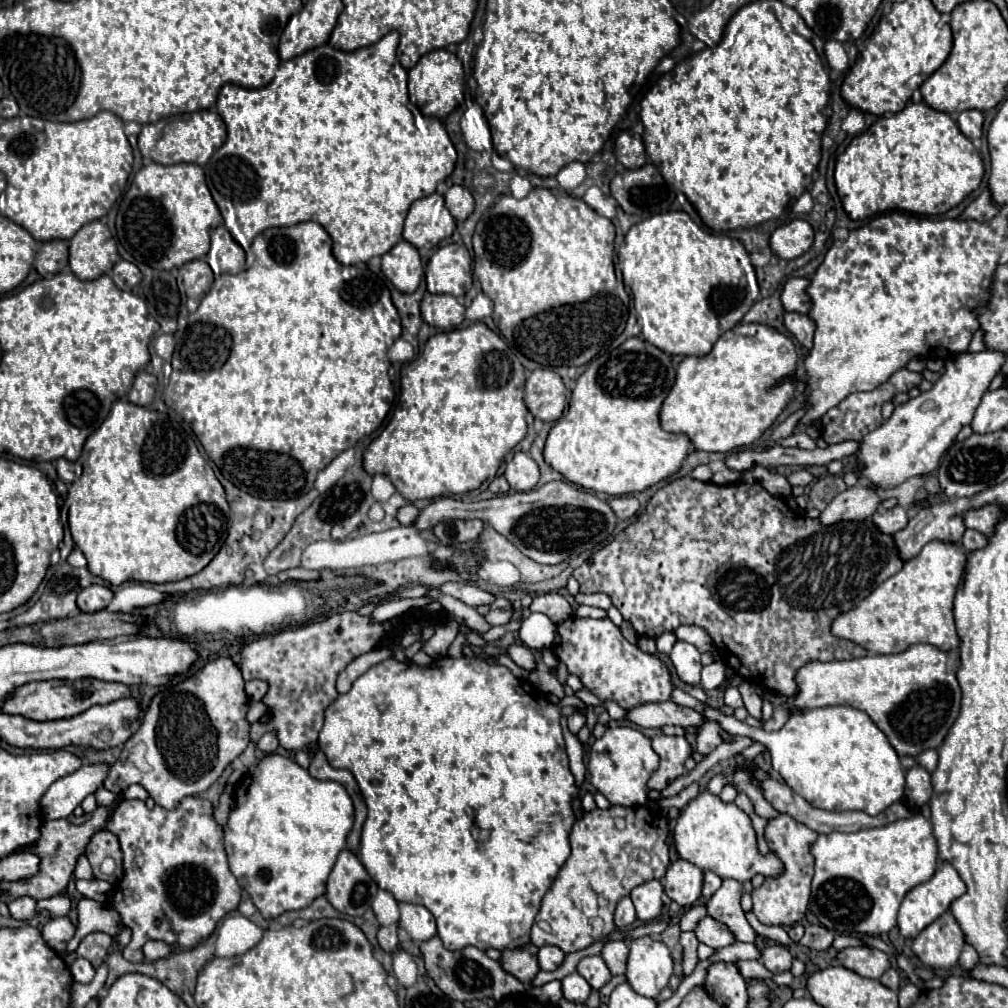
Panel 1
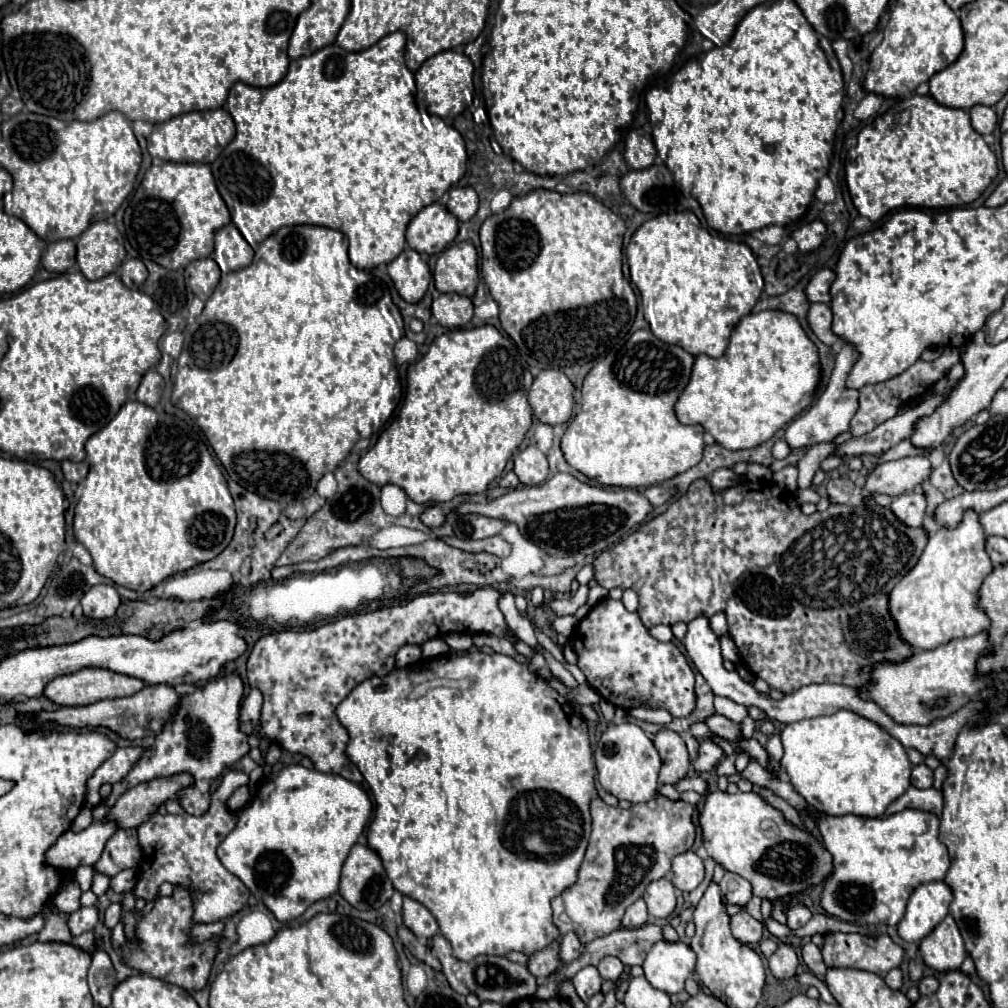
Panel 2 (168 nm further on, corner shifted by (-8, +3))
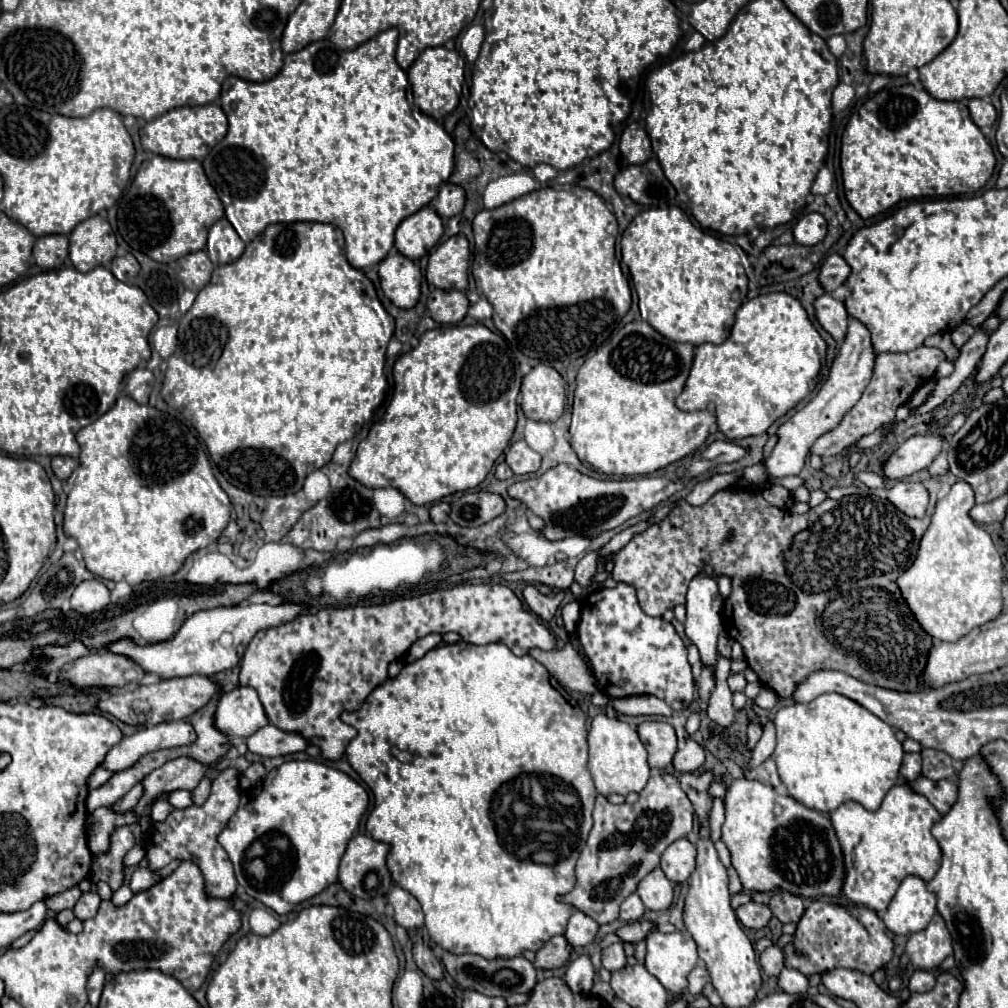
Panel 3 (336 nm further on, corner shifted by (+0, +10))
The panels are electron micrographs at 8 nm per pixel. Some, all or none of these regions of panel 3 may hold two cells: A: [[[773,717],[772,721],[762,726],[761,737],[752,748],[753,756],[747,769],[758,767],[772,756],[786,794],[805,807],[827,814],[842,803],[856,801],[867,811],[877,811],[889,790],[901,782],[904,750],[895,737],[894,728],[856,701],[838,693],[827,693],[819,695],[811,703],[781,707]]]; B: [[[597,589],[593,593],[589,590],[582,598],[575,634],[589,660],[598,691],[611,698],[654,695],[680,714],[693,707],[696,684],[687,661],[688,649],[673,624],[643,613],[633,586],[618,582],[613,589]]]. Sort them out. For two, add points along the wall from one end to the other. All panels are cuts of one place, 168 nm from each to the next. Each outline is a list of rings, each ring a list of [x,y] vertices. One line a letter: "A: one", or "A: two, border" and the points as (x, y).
A: two, border (772, 721), (775, 728), (775, 746), (771, 753), (772, 755)
B: one

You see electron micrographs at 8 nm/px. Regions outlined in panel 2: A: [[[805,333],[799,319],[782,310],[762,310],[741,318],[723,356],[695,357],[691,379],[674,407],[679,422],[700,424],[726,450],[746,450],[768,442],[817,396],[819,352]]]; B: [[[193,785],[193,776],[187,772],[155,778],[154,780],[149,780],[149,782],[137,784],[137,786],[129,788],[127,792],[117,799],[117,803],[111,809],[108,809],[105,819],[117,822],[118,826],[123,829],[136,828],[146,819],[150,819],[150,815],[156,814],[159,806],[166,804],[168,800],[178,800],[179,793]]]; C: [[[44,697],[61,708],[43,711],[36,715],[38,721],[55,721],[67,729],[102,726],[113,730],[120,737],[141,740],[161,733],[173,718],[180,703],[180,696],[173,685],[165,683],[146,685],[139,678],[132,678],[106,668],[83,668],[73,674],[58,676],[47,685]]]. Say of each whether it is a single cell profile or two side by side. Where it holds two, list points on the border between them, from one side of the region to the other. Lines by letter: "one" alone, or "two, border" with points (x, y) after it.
A: one
B: one
C: two, border (146, 685), (132, 695), (101, 699), (84, 705), (64, 705), (61, 707)

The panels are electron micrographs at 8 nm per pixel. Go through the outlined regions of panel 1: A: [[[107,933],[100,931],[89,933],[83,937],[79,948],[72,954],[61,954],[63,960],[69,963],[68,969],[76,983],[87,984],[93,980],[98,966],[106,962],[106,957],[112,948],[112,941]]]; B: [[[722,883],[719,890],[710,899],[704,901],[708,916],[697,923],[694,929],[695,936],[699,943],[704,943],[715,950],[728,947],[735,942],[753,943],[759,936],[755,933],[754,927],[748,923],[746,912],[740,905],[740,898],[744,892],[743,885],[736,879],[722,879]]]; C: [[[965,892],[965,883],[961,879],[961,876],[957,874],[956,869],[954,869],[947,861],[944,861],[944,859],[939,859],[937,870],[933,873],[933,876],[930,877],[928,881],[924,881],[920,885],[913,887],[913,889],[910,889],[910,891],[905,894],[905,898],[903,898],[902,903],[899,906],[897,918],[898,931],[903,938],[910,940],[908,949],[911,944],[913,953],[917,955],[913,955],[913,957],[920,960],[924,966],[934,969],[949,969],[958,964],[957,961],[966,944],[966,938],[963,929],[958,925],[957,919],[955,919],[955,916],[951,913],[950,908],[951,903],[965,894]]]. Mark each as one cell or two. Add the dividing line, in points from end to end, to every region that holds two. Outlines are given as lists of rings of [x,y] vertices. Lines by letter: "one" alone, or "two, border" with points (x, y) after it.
A: two, border (69, 963), (80, 955), (84, 956), (95, 969)
B: two, border (708, 916), (712, 916), (723, 924), (736, 941)
C: two, border (949, 910), (945, 910), (910, 940)

